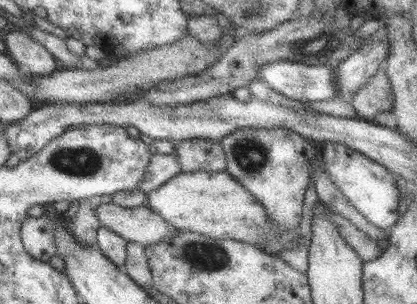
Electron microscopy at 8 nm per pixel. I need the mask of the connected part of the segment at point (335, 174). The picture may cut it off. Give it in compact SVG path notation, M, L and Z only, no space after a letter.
M327 141L321 146L322 167L331 176L335 185L338 185L341 193L348 199L348 203L363 214L369 223L389 231L399 220L401 191L397 188L395 174L342 143Z

